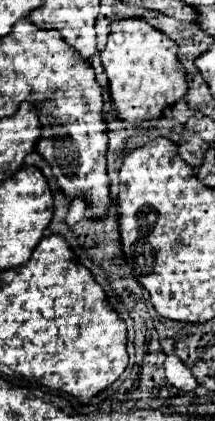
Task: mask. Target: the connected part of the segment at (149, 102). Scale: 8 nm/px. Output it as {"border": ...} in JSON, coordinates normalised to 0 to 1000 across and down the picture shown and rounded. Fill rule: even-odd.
{"border":[[[660,43],[540,48],[512,57],[502,105],[465,138],[484,171],[502,176],[502,214],[558,285],[605,295],[726,285],[865,223],[874,204],[856,190],[856,162],[837,157],[819,124],[819,105]]]}

